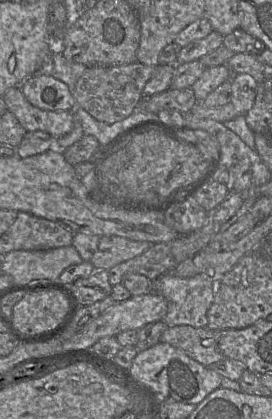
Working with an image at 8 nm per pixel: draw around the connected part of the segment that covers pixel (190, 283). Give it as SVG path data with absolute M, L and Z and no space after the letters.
M165 273L151 281L152 292L161 294L167 300L168 311L163 319L167 327L207 327L207 312L214 300L215 280L204 274L181 278Z

